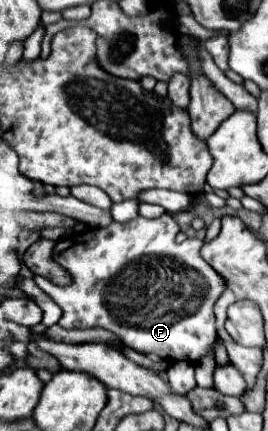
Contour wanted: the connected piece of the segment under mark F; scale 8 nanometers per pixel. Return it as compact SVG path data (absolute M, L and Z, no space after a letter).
M164 213L158 219L136 217L128 223L110 223L102 229L86 229L82 233L74 233L58 241L54 247L54 261L66 269L72 283L62 287L42 275L34 275L34 281L64 311L62 319L58 321L60 327L104 327L116 333L134 351L156 353L162 359L170 361L196 363L202 355L208 353L210 345L216 339L212 307L224 293L226 279L218 271L214 271L200 255L200 239L194 237L176 243L176 233L178 223L168 213Z

